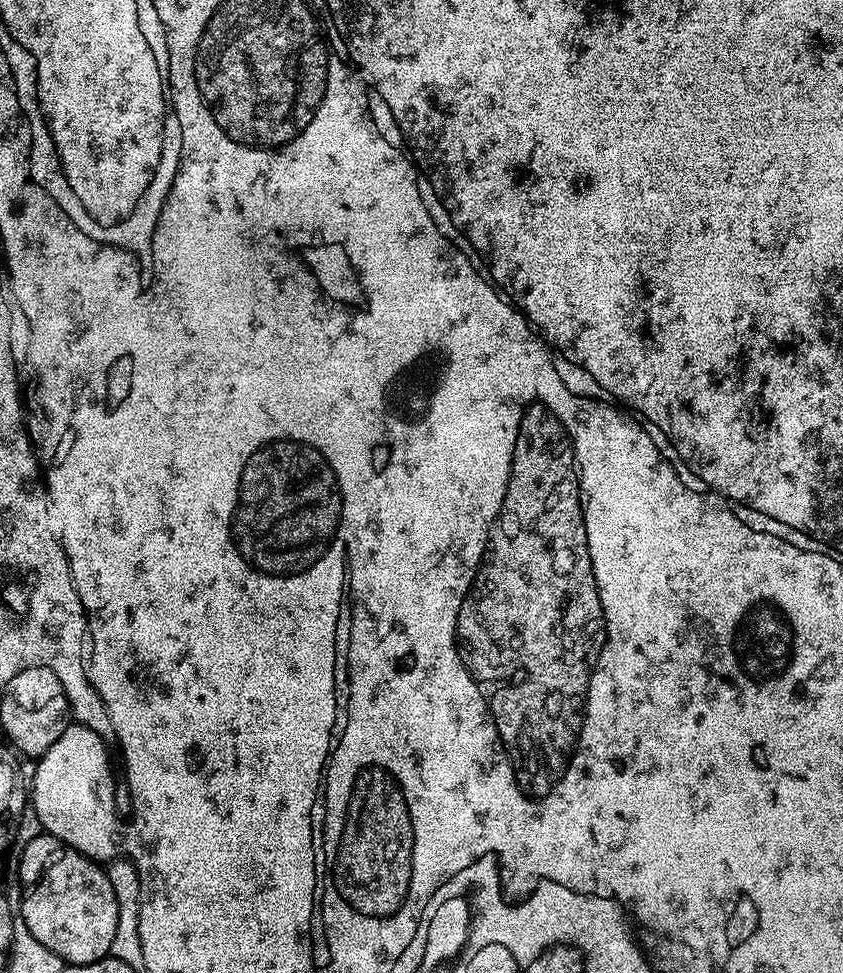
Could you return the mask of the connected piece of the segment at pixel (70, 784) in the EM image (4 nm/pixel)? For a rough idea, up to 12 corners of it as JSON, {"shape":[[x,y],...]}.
{"shape":[[70,722],[35,763],[41,828],[88,859],[118,852],[105,737]]}

